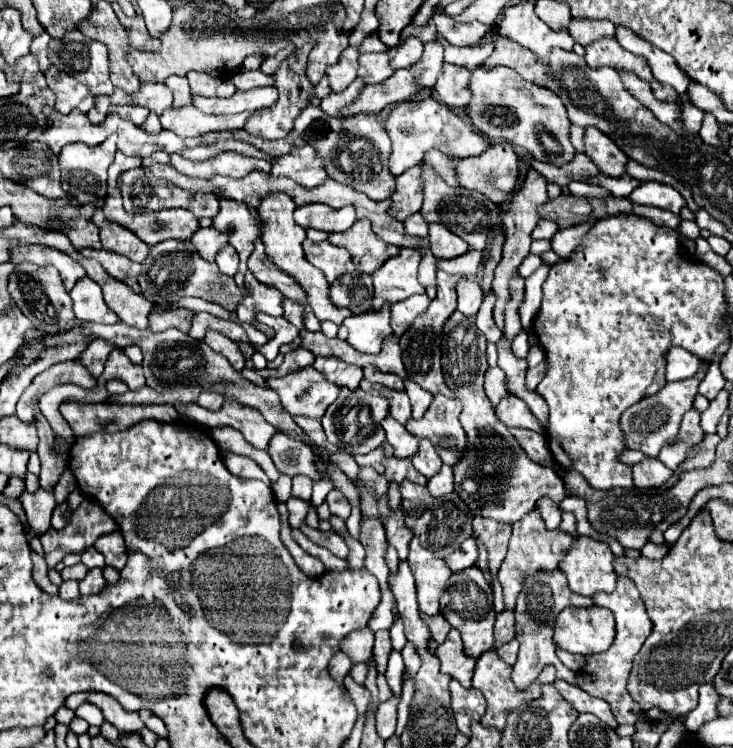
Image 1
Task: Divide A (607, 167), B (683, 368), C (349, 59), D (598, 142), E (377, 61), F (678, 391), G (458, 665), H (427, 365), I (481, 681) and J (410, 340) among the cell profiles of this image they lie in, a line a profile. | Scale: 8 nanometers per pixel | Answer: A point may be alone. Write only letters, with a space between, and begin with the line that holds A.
A D
B
C
E
F
G
H J
I

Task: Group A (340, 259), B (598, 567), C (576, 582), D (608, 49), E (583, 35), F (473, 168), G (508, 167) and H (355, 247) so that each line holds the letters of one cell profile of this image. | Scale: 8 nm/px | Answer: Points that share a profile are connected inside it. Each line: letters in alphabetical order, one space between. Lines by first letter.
A
B C
D
E
F G
H

